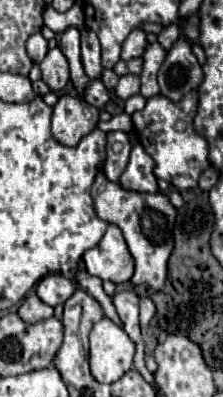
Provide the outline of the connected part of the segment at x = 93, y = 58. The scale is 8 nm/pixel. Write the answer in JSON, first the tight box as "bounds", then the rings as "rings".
{"bounds":[81,29,101,79],"rings":[[[81,29],[81,63],[89,79],[101,77],[101,47],[97,35],[91,29]]]}

